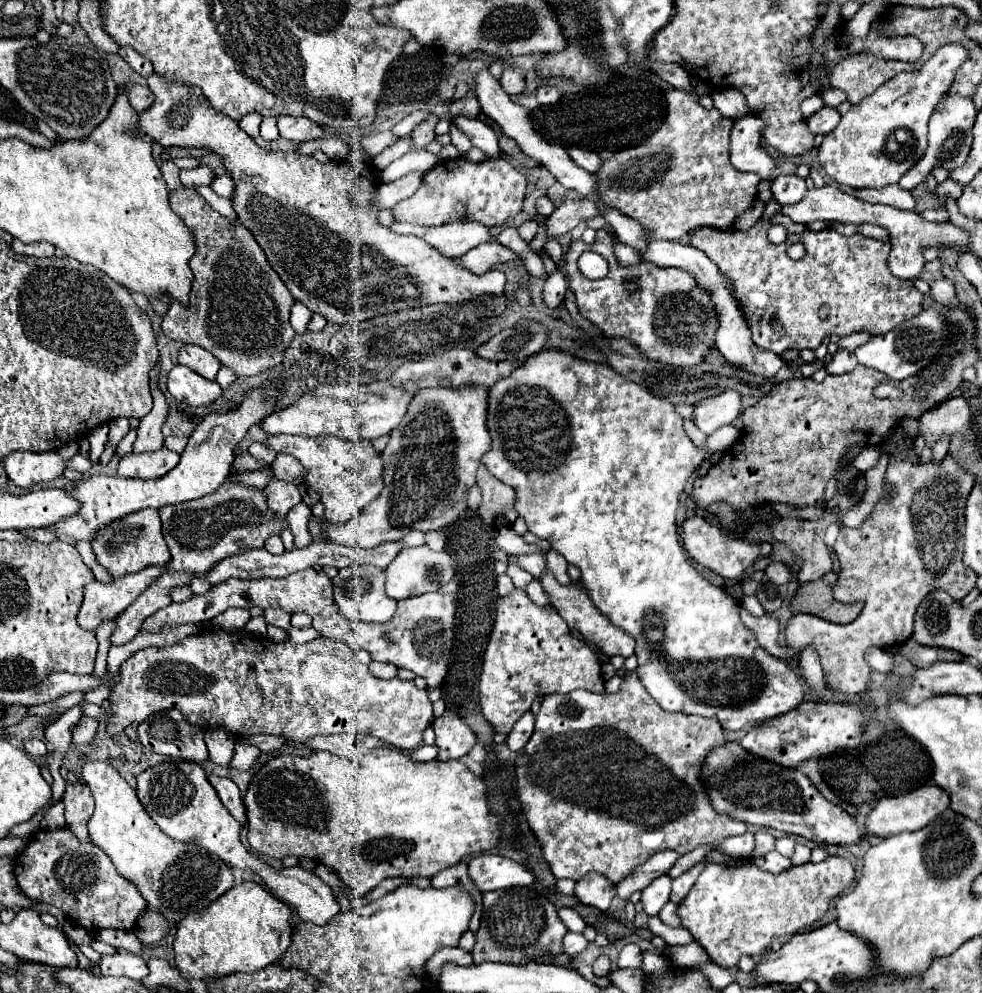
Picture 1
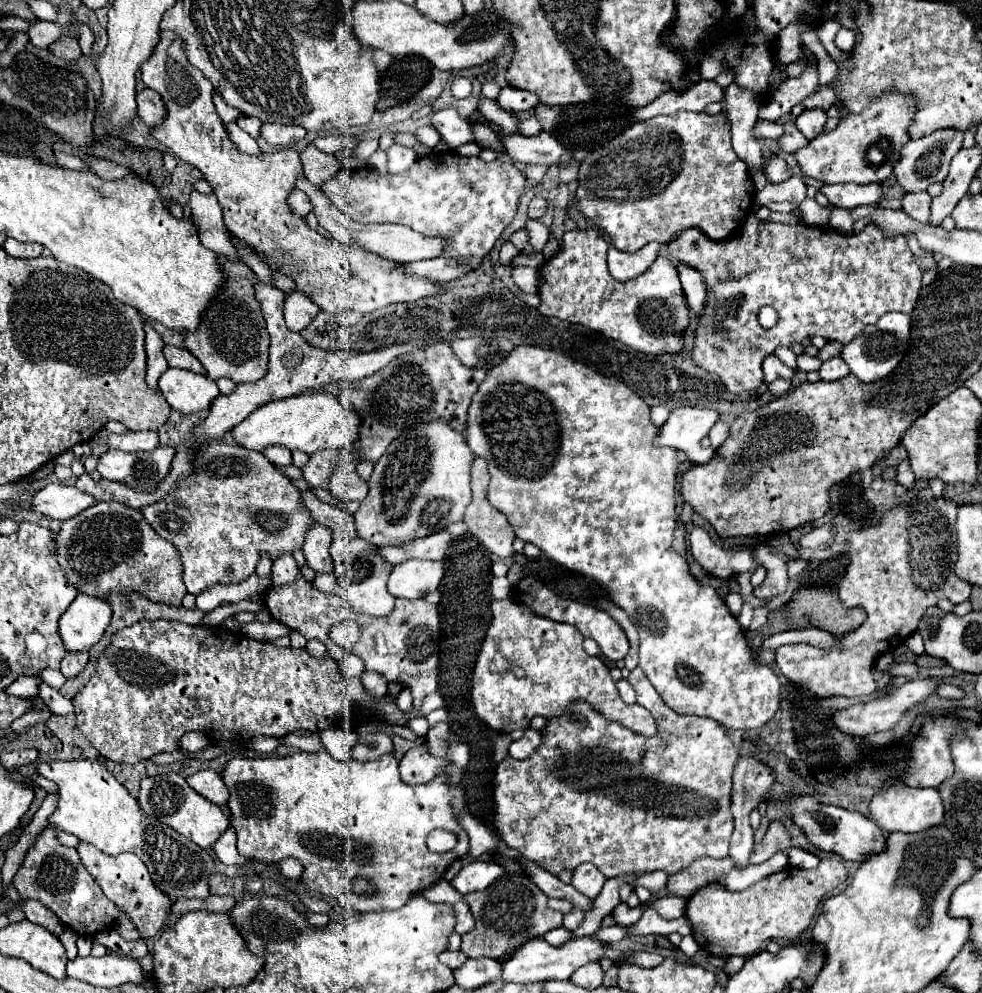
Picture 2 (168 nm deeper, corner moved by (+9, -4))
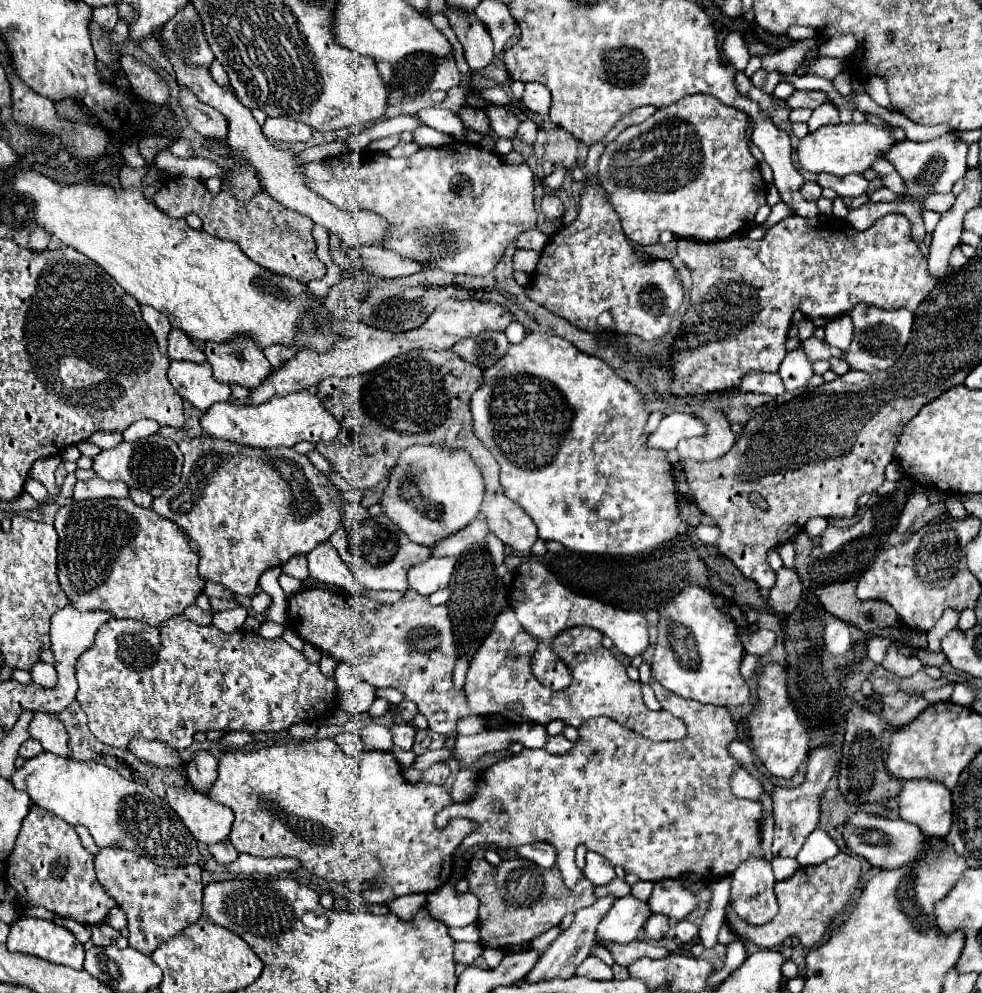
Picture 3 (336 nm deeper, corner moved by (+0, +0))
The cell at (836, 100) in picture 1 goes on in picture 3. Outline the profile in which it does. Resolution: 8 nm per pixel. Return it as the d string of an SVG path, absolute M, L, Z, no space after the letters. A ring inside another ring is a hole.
M794 91L786 103L790 109L794 107L810 107L814 109L816 105L822 105L822 103L828 103L828 95L824 91Z

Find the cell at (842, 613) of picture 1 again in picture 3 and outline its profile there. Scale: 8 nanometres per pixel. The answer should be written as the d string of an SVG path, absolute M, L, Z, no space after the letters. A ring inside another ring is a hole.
M854 581L832 583L832 587L818 587L814 591L814 595L818 597L822 607L830 615L862 629L864 633L872 633L874 629L882 629L882 627L898 627L900 625L894 609L888 603L874 601L874 599L860 601L856 597Z

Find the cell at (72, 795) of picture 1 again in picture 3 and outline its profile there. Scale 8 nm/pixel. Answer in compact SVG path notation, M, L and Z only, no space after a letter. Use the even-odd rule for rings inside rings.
M120 847L100 849L94 861L96 877L104 885L104 891L116 899L128 917L128 941L130 947L150 955L158 945L180 933L188 925L196 923L202 915L202 869L190 867L160 867L134 851Z

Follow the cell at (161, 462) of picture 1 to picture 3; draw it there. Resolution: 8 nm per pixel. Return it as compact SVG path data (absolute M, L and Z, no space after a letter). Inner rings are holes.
M152 435L136 443L122 441L112 449L100 451L100 455L94 457L92 469L96 471L98 477L106 481L124 481L130 489L142 489L148 491L152 497L160 497L166 489L170 489L180 481L182 453L172 439L162 435Z

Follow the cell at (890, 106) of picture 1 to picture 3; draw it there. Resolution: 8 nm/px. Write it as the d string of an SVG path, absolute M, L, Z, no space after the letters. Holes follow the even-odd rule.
M870 121L864 123L838 123L820 127L816 133L808 133L800 139L796 149L798 163L802 169L810 173L832 173L832 175L850 175L850 173L864 173L872 169L872 163L888 153L896 143L894 131L888 125L874 125Z

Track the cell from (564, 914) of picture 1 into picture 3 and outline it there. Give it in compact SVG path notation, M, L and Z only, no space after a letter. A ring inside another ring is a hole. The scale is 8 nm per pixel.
M654 677L650 679L650 687L654 689L662 709L670 711L672 715L676 715L678 719L684 721L686 725L686 737L682 741L650 741L638 733L634 733L632 729L622 729L616 721L608 719L608 717L596 717L596 719L588 719L584 721L580 727L578 727L578 741L574 741L574 747L566 753L566 755L552 755L552 753L546 753L544 749L524 749L522 753L518 755L510 755L506 759L500 759L496 765L492 765L486 773L484 773L484 781L478 785L476 789L476 795L472 801L468 803L452 803L448 809L440 811L436 815L436 827L438 829L444 829L448 825L448 819L452 817L466 817L466 819L472 819L478 823L478 829L468 835L462 845L458 847L456 851L456 857L460 857L468 847L472 845L482 845L482 843L494 843L498 847L504 847L504 849L510 849L510 847L516 847L516 845L524 845L524 843L534 843L534 841L546 841L550 845L554 845L556 849L556 855L558 855L558 869L564 877L564 883L568 885L568 889L572 889L576 885L576 881L582 879L582 871L574 865L574 851L578 845L584 845L588 851L596 851L600 855L604 855L614 867L622 865L626 873L636 873L642 881L660 881L660 879L666 879L666 877L676 877L676 875L682 875L682 873L696 873L696 875L702 875L702 877L708 877L708 879L718 879L722 875L730 875L736 865L740 861L744 861L744 857L752 855L752 853L758 853L762 855L762 849L760 849L760 819L762 819L762 805L756 803L756 801L748 801L748 799L738 799L732 789L730 789L730 781L732 781L732 775L740 769L740 761L736 757L732 757L728 753L728 745L736 739L736 725L728 713L726 707L716 707L716 705L702 705L702 703L696 703L696 701L690 701L690 699L684 699L680 695L674 695L672 691L664 689L660 683L654 681Z

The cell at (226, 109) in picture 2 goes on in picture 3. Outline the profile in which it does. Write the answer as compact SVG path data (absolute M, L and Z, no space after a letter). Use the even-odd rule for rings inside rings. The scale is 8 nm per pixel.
M214 61L214 63L212 63L210 73L212 73L212 79L214 79L220 87L224 87L224 89L228 89L228 87L230 87L230 83L228 83L228 75L226 75L226 71L222 69L222 65L220 65L218 61Z

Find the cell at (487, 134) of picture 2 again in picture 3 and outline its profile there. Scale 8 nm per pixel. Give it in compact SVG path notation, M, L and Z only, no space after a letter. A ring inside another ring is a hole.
M464 107L458 111L460 119L464 121L464 125L470 129L470 131L476 131L484 137L492 135L492 127L490 127L490 119L488 115L482 111L482 109L474 109L474 107Z

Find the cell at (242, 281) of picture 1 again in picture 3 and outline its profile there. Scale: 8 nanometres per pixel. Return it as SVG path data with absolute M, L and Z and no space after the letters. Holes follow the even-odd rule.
M238 333L224 343L208 341L204 355L214 369L214 377L228 385L236 383L254 389L272 373L262 345L246 333Z

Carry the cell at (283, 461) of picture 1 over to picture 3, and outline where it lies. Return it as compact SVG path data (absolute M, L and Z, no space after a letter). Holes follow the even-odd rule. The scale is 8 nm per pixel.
M452 349L444 351L408 351L398 357L394 357L390 363L354 377L330 377L318 385L318 397L324 401L326 409L340 421L342 429L336 437L336 441L322 441L320 453L330 461L332 471L342 475L354 489L370 489L374 487L386 473L392 471L392 465L396 465L398 453L414 443L440 443L448 447L460 447L470 453L470 457L476 461L476 465L482 471L484 483L486 483L486 495L482 503L482 513L486 517L488 529L510 549L516 553L528 553L536 535L536 525L532 519L508 497L504 495L500 483L498 483L498 463L492 457L492 453L482 445L482 441L472 431L472 415L470 415L470 397L472 393L482 385L484 371L478 365L472 365L458 357Z

